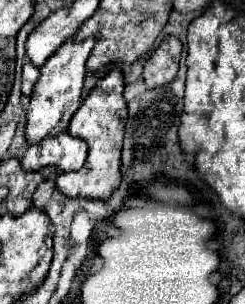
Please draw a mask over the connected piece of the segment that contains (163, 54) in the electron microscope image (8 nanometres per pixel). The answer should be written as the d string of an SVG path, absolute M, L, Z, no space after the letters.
M173 36L165 38L143 68L143 80L149 90L169 84L177 76L179 56L181 56L181 42Z

